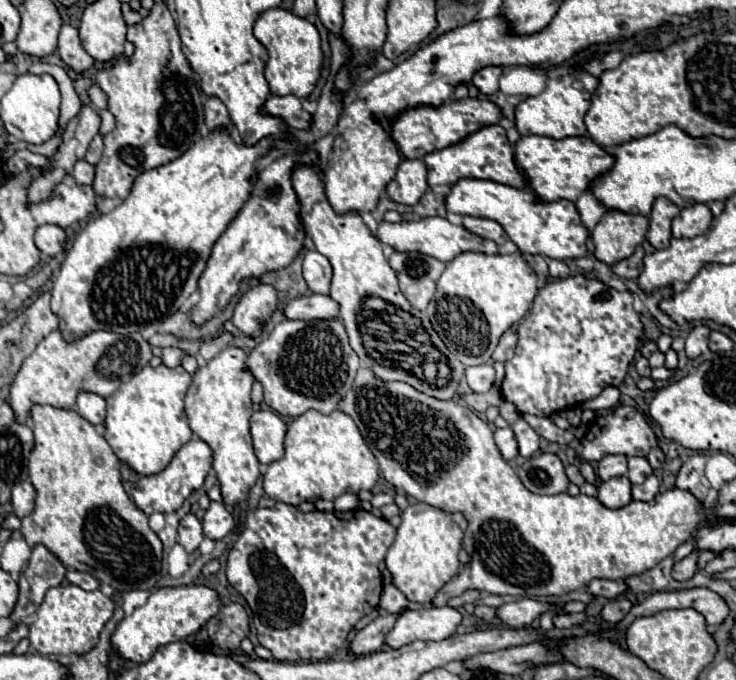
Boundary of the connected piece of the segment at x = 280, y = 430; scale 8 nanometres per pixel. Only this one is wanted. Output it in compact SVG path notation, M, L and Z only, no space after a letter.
M256 411L250 417L250 433L254 441L254 451L260 463L268 465L284 457L284 435L286 423L280 415L272 411Z

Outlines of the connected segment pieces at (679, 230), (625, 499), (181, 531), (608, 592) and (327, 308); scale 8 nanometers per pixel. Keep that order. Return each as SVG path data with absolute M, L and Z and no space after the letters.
M694 203L684 207L674 223L676 237L696 237L702 235L712 223L712 211L704 203Z
M626 475L614 477L610 481L604 481L598 487L598 499L600 499L600 503L604 503L610 509L624 507L624 505L628 505L632 501L630 487L632 487L632 483L630 483L630 479Z
M188 513L180 525L178 525L178 543L188 551L192 553L194 549L198 549L200 541L204 539L204 533L202 533L202 525L200 521L196 519L194 513Z
M592 579L586 587L594 597L608 597L608 599L614 599L614 597L620 597L628 591L624 591L624 583L622 581L610 581L610 579Z
M304 295L296 297L294 301L288 303L284 309L288 319L338 319L338 309L340 305L330 299L328 295Z

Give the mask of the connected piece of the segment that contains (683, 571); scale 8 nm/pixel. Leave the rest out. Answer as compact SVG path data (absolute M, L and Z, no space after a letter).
M692 551L688 557L684 557L680 563L674 565L672 577L674 577L676 581L688 581L688 579L694 577L696 565L698 565L698 551Z

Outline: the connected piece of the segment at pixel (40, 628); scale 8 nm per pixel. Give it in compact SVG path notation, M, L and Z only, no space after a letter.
M64 583L58 587L52 587L40 609L38 619L30 625L28 641L30 645L42 653L42 655L72 655L72 653L88 653L96 643L102 627L112 617L114 601L102 591L84 591L72 583Z

